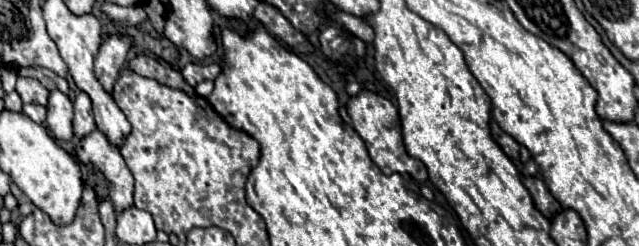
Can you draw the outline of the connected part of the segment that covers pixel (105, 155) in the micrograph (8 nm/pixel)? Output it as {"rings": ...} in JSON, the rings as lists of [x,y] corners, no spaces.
{"rings":[[[93,130],[87,138],[83,138],[83,142],[77,142],[77,156],[81,162],[91,162],[105,174],[109,180],[109,198],[113,200],[117,214],[133,206],[135,180],[117,146],[111,144],[101,130]]]}

